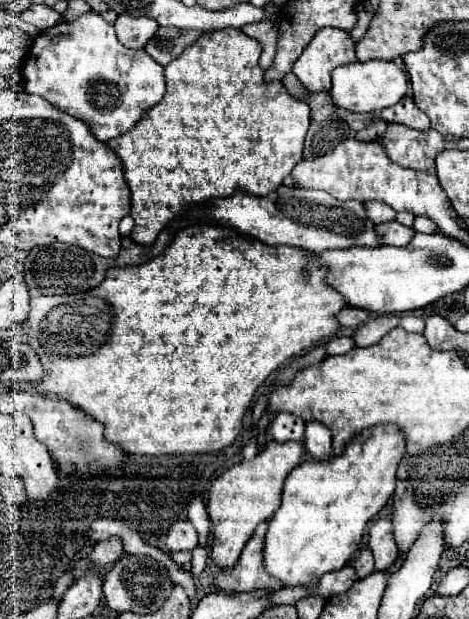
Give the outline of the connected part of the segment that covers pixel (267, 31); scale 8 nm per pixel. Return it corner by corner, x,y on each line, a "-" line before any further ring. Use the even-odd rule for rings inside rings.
263,20
263,22
253,22
241,28
243,34
255,38
261,44
261,68
265,70
269,62
273,62
275,56
275,46
277,46
277,24
273,20

